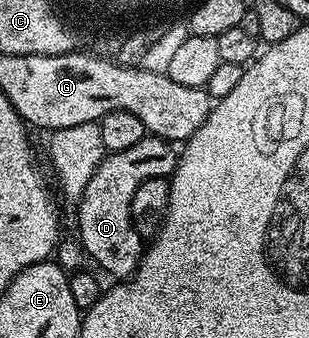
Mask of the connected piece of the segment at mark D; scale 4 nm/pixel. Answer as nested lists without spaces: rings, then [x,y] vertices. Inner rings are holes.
[[[145,136],[141,143],[133,143],[126,151],[107,153],[103,162],[93,171],[93,179],[85,186],[85,195],[81,195],[79,212],[79,234],[77,240],[86,256],[96,261],[111,279],[126,279],[135,273],[139,260],[143,258],[144,238],[137,235],[131,218],[131,204],[137,187],[145,179],[158,177],[170,178],[175,171],[177,153],[172,142],[161,137]]]

